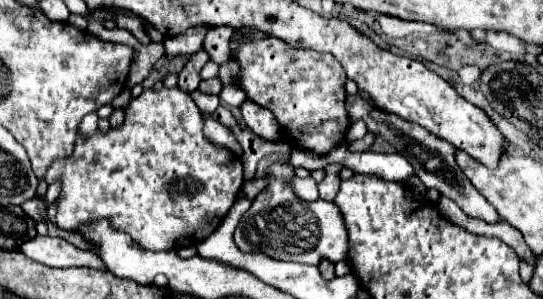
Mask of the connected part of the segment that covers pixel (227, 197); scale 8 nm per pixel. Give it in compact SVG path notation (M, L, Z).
M161 88L159 92L155 90L143 90L137 98L131 98L129 106L125 108L125 120L121 126L117 128L109 128L107 132L97 130L95 134L91 134L89 138L85 136L77 136L75 142L75 150L71 152L71 156L61 158L61 160L53 160L51 166L47 168L47 174L43 176L43 180L47 184L61 184L59 196L57 196L57 216L55 216L55 224L61 230L73 230L77 232L79 226L87 224L87 222L97 222L101 218L109 220L109 224L119 230L125 232L133 238L133 242L137 242L141 248L145 250L179 250L183 246L197 246L199 242L203 242L211 232L215 232L215 228L221 224L223 216L229 212L229 208L233 206L233 202L239 196L239 190L243 186L243 166L241 166L241 158L237 154L233 154L229 148L225 146L217 146L213 142L209 142L203 136L203 114L199 112L199 108L195 106L195 102L191 100L191 96L179 88Z

